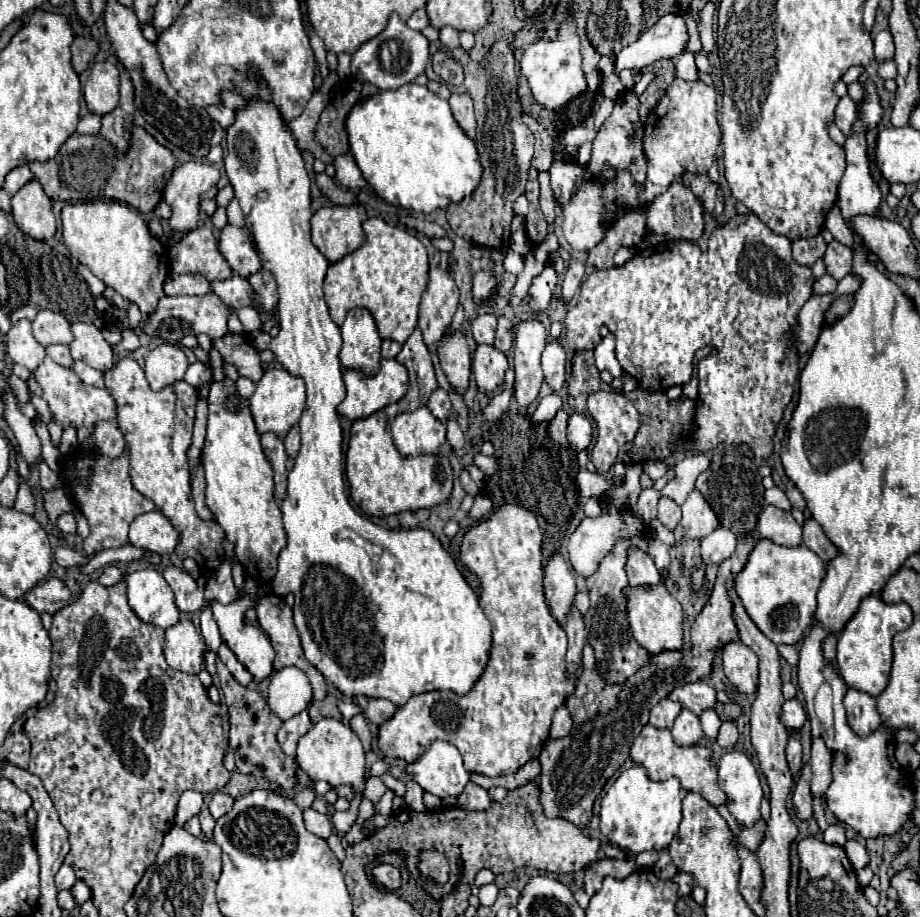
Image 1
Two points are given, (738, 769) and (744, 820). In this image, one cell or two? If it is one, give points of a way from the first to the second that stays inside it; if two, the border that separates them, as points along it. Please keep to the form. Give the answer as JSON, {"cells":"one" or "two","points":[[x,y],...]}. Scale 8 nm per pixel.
{"cells":"one","points":[[754,795]]}

